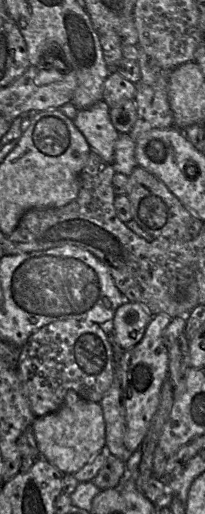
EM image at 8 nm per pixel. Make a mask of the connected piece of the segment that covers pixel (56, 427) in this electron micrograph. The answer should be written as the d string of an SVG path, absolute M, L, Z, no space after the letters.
M69 390L61 407L42 417L36 417L32 430L41 458L58 468L63 474L75 474L93 460L106 445L103 410L99 403L85 400Z

